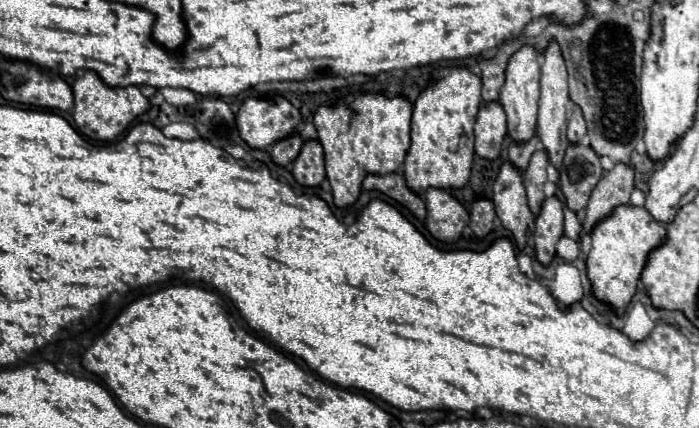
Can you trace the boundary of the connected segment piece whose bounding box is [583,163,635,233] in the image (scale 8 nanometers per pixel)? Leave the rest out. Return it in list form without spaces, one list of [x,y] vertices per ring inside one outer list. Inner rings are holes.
[[[617,163],[611,171],[605,171],[601,181],[595,185],[591,199],[585,209],[585,219],[583,219],[583,233],[591,233],[591,229],[607,217],[617,205],[629,203],[631,191],[635,189],[633,185],[635,171],[633,167],[625,163]]]

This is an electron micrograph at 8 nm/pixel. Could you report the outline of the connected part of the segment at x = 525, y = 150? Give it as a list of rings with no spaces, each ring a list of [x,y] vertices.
[[[537,135],[531,137],[531,139],[525,141],[525,143],[515,143],[515,141],[511,141],[511,145],[509,145],[509,161],[511,161],[517,169],[525,171],[529,159],[531,159],[531,156],[533,155],[533,151],[543,149],[544,147],[541,139],[539,139]]]

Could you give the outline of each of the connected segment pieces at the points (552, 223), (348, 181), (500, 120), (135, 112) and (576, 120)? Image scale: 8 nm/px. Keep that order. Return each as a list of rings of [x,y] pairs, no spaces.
[[[553,195],[543,201],[535,221],[533,249],[543,265],[549,265],[553,261],[555,245],[561,235],[563,235],[563,203]]]
[[[359,93],[351,103],[321,105],[313,123],[325,149],[326,178],[331,183],[337,207],[347,207],[357,201],[365,175],[399,171],[411,143],[411,103],[403,95],[387,97],[383,93]]]
[[[491,101],[479,109],[475,123],[475,153],[483,159],[495,159],[507,133],[505,111],[499,101]]]
[[[85,71],[77,77],[73,83],[73,95],[75,95],[75,111],[73,119],[77,129],[95,141],[113,141],[117,135],[121,135],[141,113],[149,109],[147,97],[139,91],[139,87],[109,87],[105,85],[95,71]]]
[[[573,103],[571,105],[571,119],[567,125],[567,137],[571,143],[579,143],[585,137],[585,133],[587,133],[587,129],[585,129],[585,119],[583,119],[581,107]]]

